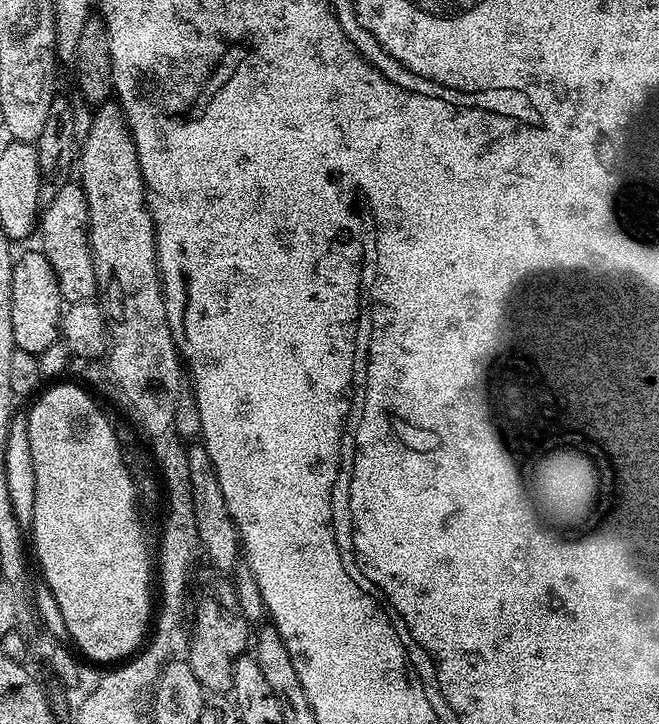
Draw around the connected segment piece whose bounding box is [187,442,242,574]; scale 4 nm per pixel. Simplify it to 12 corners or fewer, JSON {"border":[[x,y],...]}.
{"border":[[202,442],[187,445],[199,551],[217,573],[242,556],[240,531]]}

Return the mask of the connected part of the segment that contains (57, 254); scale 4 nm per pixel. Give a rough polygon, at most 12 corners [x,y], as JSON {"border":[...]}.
{"border":[[58,190],[38,220],[39,251],[68,304],[97,295],[88,203]]}

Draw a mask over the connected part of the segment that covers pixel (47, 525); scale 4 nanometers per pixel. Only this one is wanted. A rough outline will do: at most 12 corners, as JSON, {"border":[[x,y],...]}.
{"border":[[79,383],[28,412],[30,540],[71,643],[154,612],[136,485]]}

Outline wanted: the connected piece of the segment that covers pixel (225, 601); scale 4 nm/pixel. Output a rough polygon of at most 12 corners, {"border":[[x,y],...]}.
{"border":[[228,578],[196,600],[186,659],[205,693],[232,689],[250,644]]}

